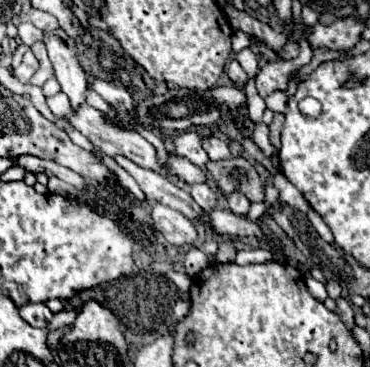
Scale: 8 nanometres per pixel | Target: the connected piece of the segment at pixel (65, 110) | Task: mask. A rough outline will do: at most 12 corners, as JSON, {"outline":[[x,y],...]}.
{"outline":[[63,92],[47,106],[107,156],[121,154],[163,172],[155,148],[133,130],[117,130],[103,112],[73,108]]}

